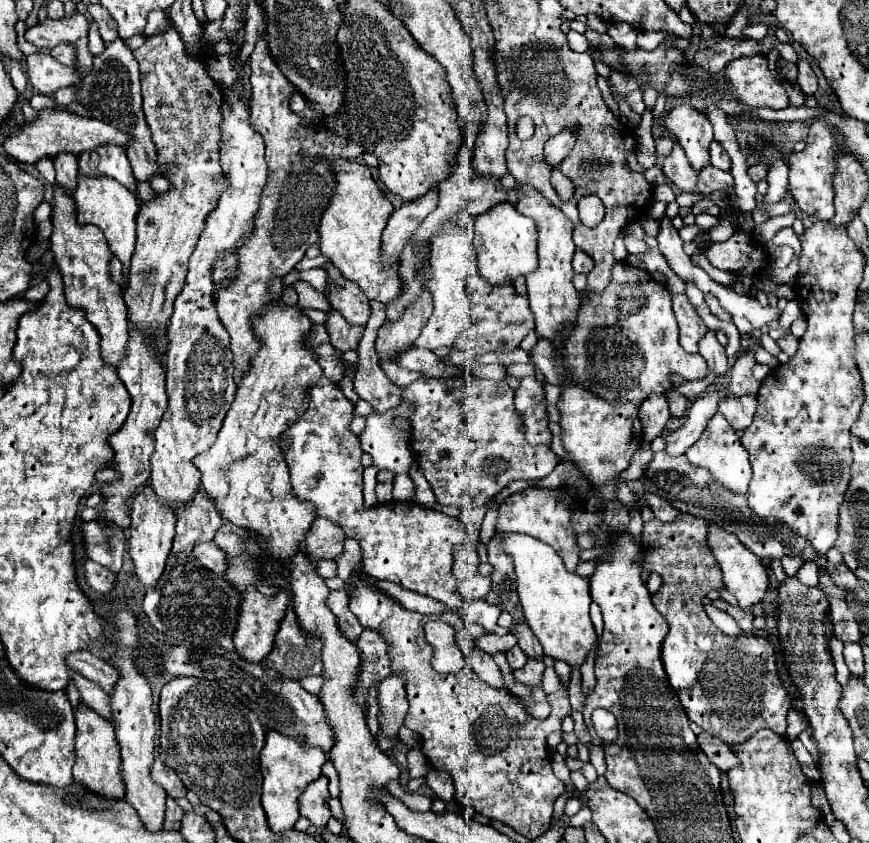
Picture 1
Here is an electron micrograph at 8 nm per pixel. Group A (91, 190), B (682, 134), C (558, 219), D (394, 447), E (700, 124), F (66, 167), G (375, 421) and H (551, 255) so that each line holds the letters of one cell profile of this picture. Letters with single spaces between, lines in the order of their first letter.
A
B E
C H
D G
F

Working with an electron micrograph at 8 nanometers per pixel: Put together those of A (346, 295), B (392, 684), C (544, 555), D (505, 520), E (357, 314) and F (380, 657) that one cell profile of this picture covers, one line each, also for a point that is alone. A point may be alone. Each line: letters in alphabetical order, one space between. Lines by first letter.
A E
B
C
D
F

